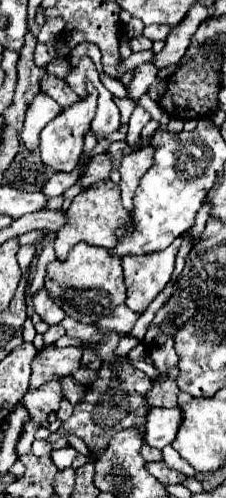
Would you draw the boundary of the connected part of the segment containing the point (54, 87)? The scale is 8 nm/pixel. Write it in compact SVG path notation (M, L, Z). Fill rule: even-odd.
M44 74L44 78L40 80L40 88L42 88L42 92L46 92L48 96L52 96L52 98L60 104L62 110L80 100L80 96L76 96L74 90L72 90L64 80L54 78L54 76L50 76L50 74Z

